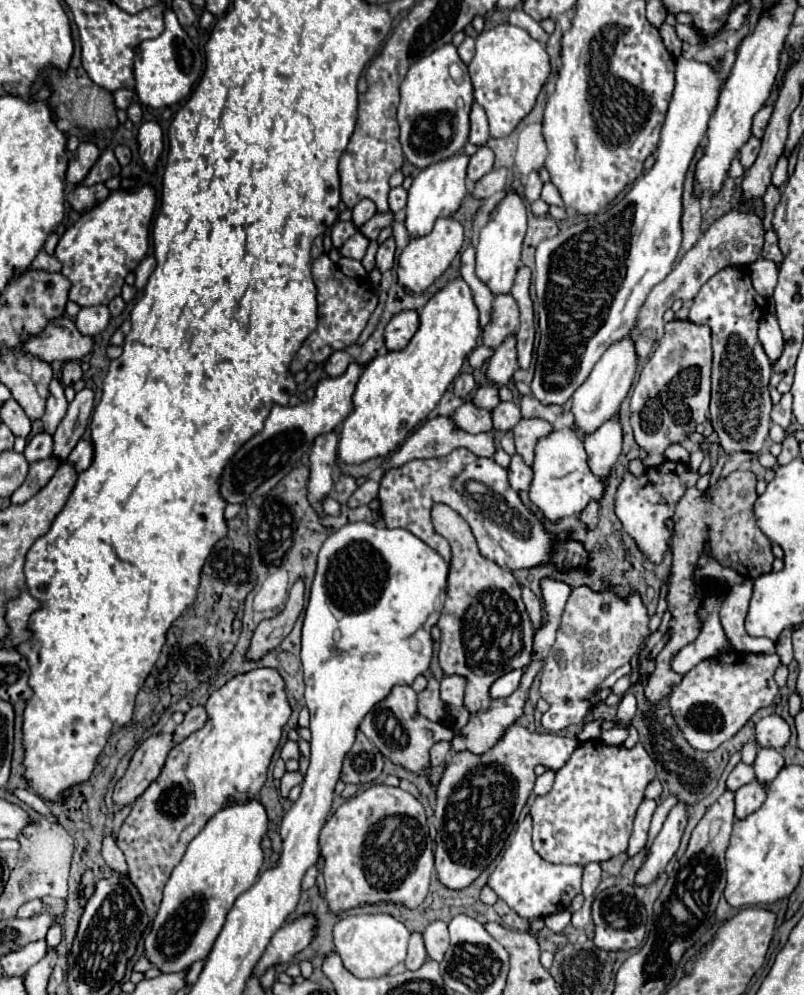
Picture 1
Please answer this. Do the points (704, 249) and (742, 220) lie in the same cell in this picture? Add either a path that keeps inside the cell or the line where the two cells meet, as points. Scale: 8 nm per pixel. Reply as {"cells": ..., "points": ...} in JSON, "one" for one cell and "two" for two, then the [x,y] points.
{"cells":"one","points":[[705,244],[722,230]]}

